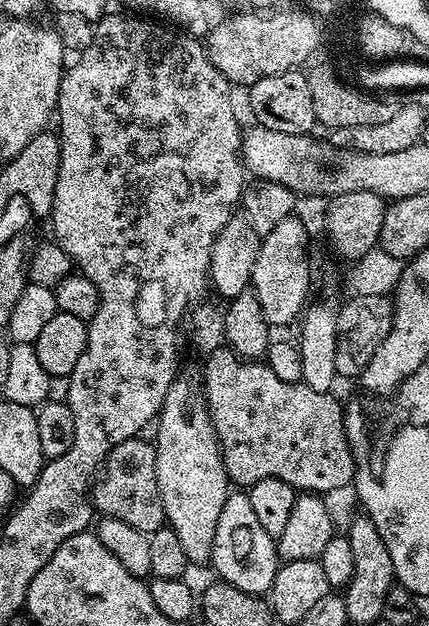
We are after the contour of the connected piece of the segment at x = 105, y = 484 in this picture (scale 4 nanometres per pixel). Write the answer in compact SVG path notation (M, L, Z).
M145 438L114 444L99 479L91 489L91 503L102 517L117 518L146 534L166 527L167 521L155 478L155 450Z

